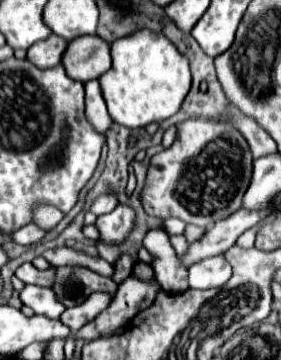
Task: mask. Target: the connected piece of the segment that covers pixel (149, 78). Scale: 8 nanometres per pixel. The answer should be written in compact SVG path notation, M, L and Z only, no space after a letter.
M137 30L137 34L119 38L111 44L111 58L113 58L113 66L109 72L105 72L99 78L99 84L113 122L127 128L145 128L151 122L163 122L171 118L175 112L179 112L191 88L189 62L185 62L185 56L181 56L179 50L173 46L173 42L169 42L163 34L157 34L151 30Z

